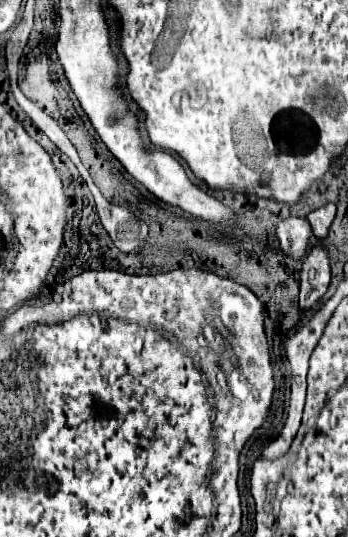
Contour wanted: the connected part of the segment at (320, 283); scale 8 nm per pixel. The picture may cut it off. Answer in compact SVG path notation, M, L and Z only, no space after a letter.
M316 246L308 252L300 272L300 310L312 310L326 294L330 284L330 260L324 248Z

